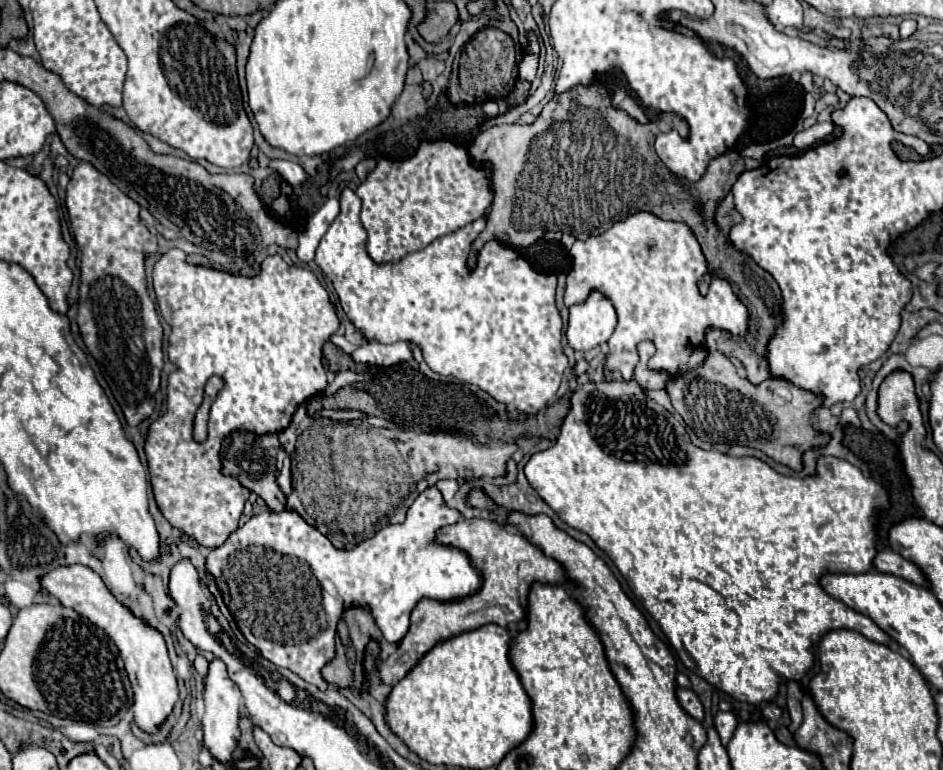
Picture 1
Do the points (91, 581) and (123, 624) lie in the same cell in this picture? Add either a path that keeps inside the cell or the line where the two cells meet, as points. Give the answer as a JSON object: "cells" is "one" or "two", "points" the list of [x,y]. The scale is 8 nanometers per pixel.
{"cells":"one","points":[[126,621]]}

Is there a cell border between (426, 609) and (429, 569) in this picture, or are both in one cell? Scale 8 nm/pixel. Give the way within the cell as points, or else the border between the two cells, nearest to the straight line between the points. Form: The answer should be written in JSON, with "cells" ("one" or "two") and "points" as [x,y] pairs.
{"cells":"two","points":[[401,640],[408,632],[412,609],[418,604],[420,599],[430,598],[447,601],[467,596]]}

